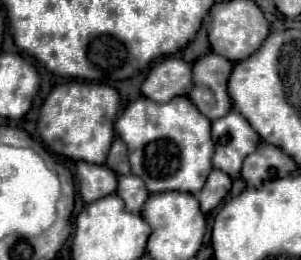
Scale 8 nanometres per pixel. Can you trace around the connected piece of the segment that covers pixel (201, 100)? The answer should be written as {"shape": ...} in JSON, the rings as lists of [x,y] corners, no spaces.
{"shape":[[[207,53],[193,63],[193,89],[189,99],[211,121],[231,111],[231,99],[227,95],[227,79],[233,63],[229,59]]]}

